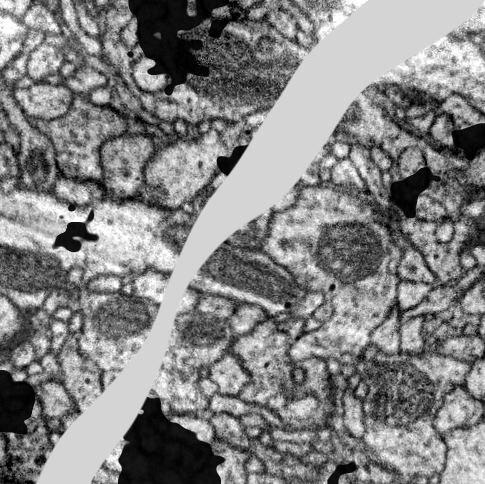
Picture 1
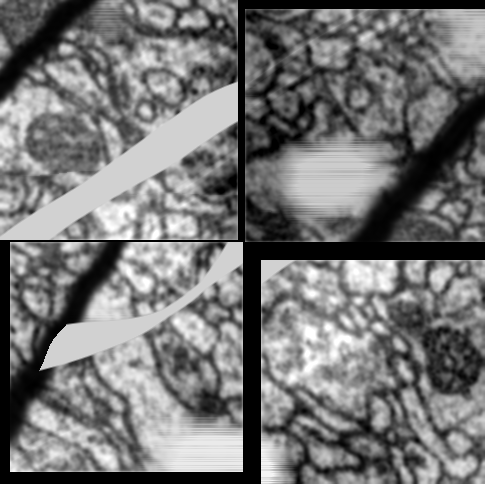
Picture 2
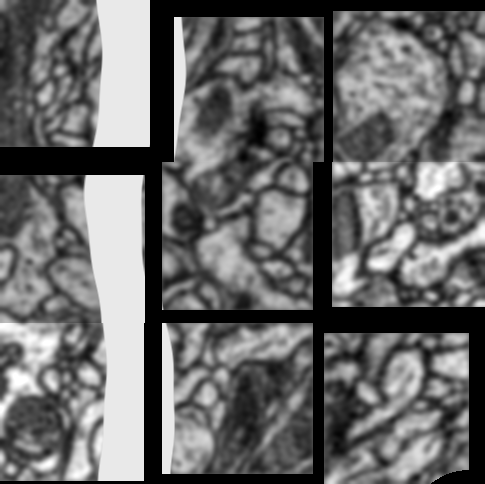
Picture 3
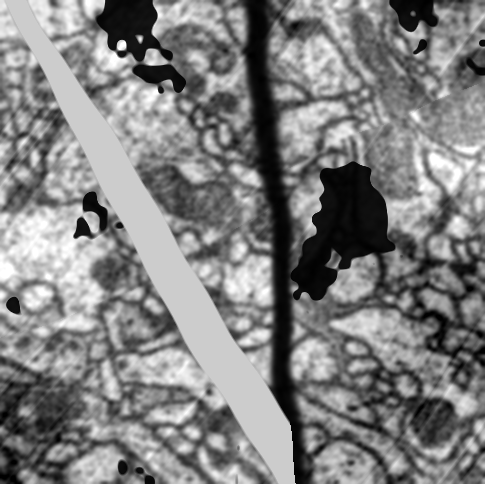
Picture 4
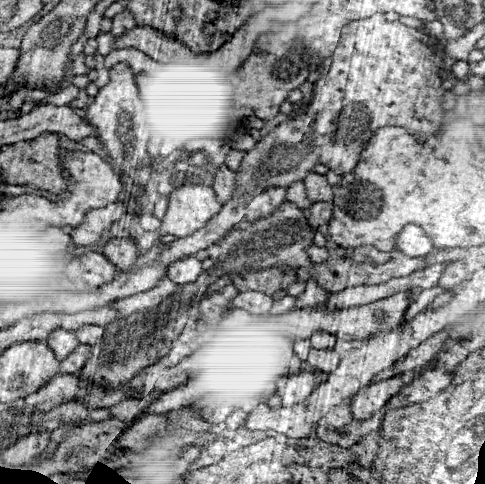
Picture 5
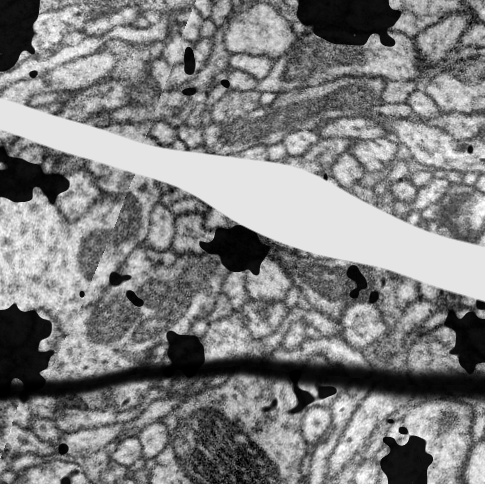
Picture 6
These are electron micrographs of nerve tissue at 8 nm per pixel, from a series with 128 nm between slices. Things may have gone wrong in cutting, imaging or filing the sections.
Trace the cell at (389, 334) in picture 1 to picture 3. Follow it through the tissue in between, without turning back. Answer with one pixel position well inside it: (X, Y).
(246, 67)

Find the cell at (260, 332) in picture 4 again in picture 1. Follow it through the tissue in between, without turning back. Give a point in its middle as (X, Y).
(103, 284)

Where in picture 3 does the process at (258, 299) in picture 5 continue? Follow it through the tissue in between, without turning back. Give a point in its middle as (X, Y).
(222, 253)

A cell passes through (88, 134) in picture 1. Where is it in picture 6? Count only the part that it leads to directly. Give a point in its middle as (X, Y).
(372, 154)

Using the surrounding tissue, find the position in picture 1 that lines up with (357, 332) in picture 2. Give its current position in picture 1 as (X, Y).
(326, 378)

